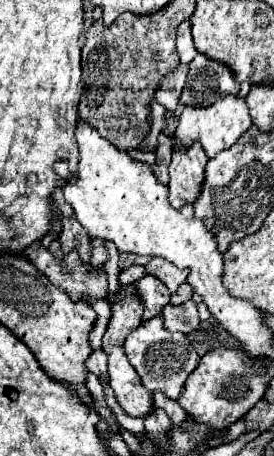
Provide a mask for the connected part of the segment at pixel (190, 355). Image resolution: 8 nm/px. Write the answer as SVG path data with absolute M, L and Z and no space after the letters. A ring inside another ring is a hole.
M152 317L148 321L144 321L138 329L134 329L128 337L126 337L126 355L132 363L132 367L136 369L136 373L142 379L142 385L154 393L160 391L164 393L168 399L178 399L184 387L184 381L188 379L188 375L196 369L200 357L194 351L192 343L188 341L186 335L182 333L170 333L164 327L164 319L162 317Z

